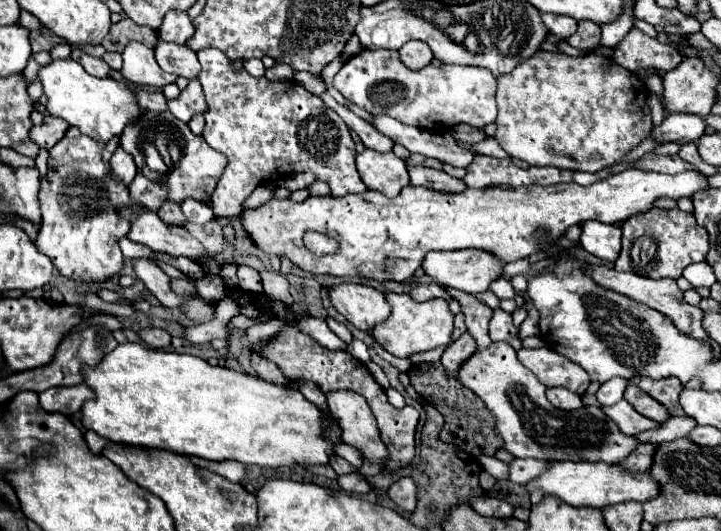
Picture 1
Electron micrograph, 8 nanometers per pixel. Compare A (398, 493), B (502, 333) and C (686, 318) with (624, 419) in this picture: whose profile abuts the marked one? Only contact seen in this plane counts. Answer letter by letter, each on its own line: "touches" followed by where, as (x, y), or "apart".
A: apart
B: apart
C: apart

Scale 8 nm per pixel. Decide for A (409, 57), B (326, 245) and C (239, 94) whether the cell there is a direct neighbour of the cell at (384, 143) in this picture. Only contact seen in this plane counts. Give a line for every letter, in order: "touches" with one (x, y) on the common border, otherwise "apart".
A: apart
B: apart
C: touches (334, 112)

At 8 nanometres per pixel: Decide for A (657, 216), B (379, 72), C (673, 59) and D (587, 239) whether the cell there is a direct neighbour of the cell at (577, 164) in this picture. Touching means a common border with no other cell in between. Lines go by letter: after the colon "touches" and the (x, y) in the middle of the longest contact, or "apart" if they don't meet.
A: apart
B: touches (495, 100)
C: touches (623, 66)
D: apart

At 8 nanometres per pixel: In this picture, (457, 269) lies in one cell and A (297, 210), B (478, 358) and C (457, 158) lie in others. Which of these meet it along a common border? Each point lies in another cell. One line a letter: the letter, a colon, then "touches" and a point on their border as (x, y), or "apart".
A: touches (465, 248)
B: apart
C: apart

